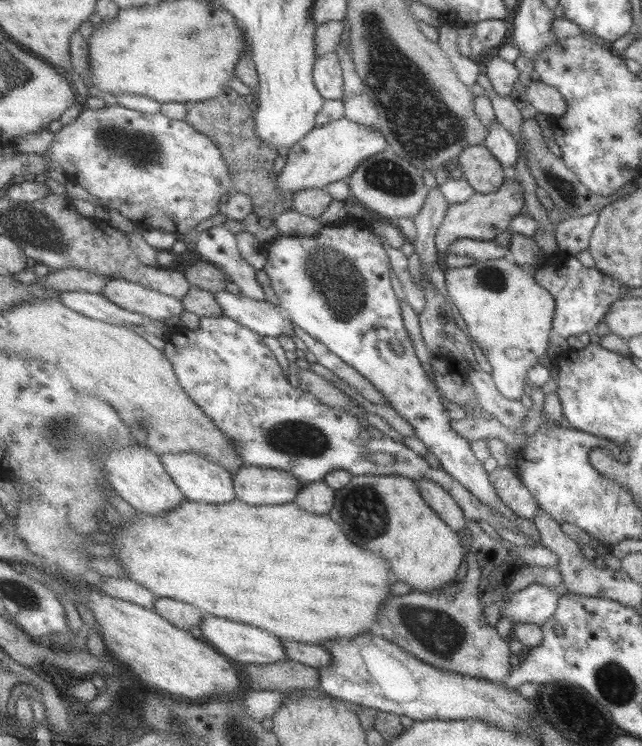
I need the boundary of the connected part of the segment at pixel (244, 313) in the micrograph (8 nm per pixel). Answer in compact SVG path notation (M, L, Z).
M217 292L224 314L239 320L244 326L266 336L280 338L294 332L294 321L288 311L267 300L256 300L243 293Z

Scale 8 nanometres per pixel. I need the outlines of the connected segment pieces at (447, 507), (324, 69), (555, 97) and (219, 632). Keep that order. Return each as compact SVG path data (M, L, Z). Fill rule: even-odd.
M421 478L417 482L418 487L422 490L422 495L426 498L426 502L434 507L434 510L442 519L445 519L454 530L465 528L468 519L464 516L458 503L446 490L429 478Z
M339 52L326 53L318 58L315 81L328 100L345 98L345 70Z
M531 81L528 87L524 88L524 92L537 112L557 117L566 112L567 102L553 86L542 81Z
M207 615L206 622L202 622L201 630L210 644L213 644L222 654L230 657L240 665L250 663L255 665L272 665L275 662L289 661L289 651L285 649L283 639L263 630L258 626L251 626L237 620Z

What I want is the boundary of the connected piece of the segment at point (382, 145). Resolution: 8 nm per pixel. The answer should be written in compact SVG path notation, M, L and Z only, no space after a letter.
M346 116L342 120L317 127L308 137L290 149L287 164L279 175L279 188L284 194L297 193L309 188L326 189L334 182L349 180L362 162L386 152L389 148L392 147L380 125L366 126Z

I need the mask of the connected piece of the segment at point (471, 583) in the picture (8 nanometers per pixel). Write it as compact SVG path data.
M466 552L466 562L468 571L463 581L450 583L434 592L413 590L402 596L392 596L381 606L378 631L442 670L500 683L513 669L509 639L502 639L497 628L486 623L484 606L477 595L481 570L475 554Z

